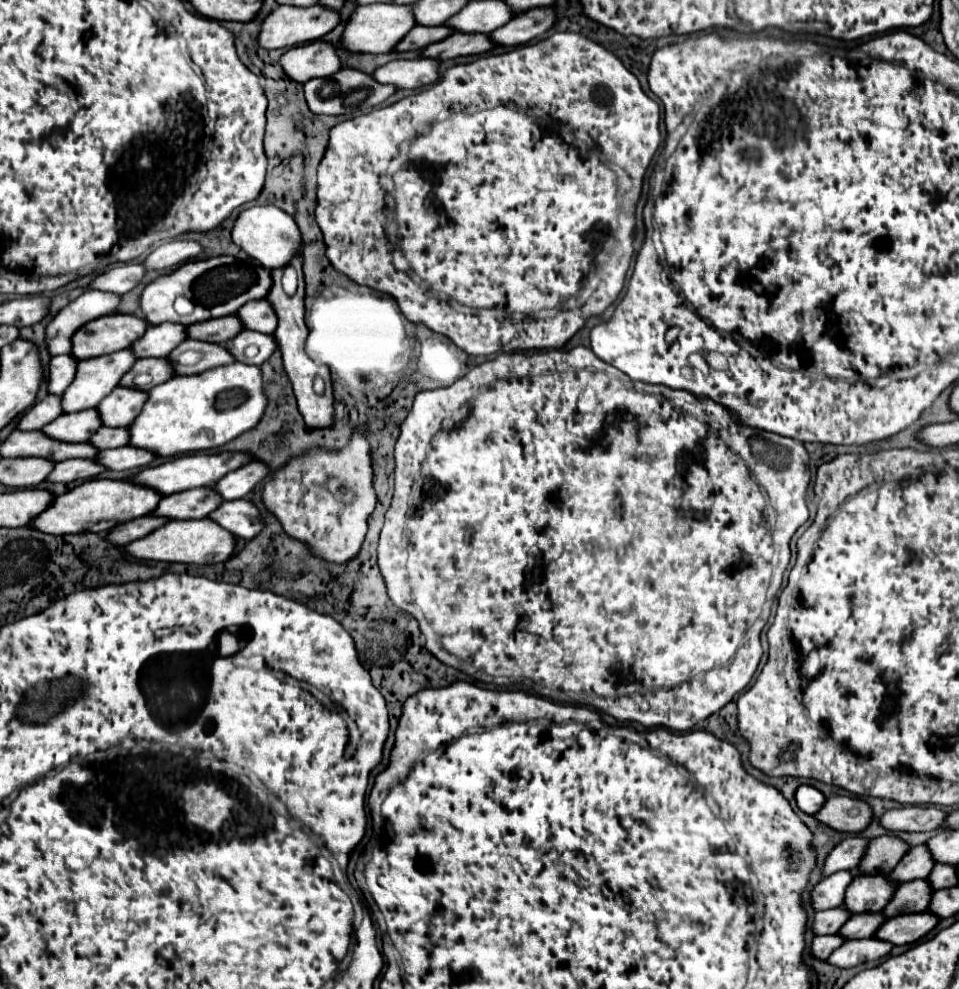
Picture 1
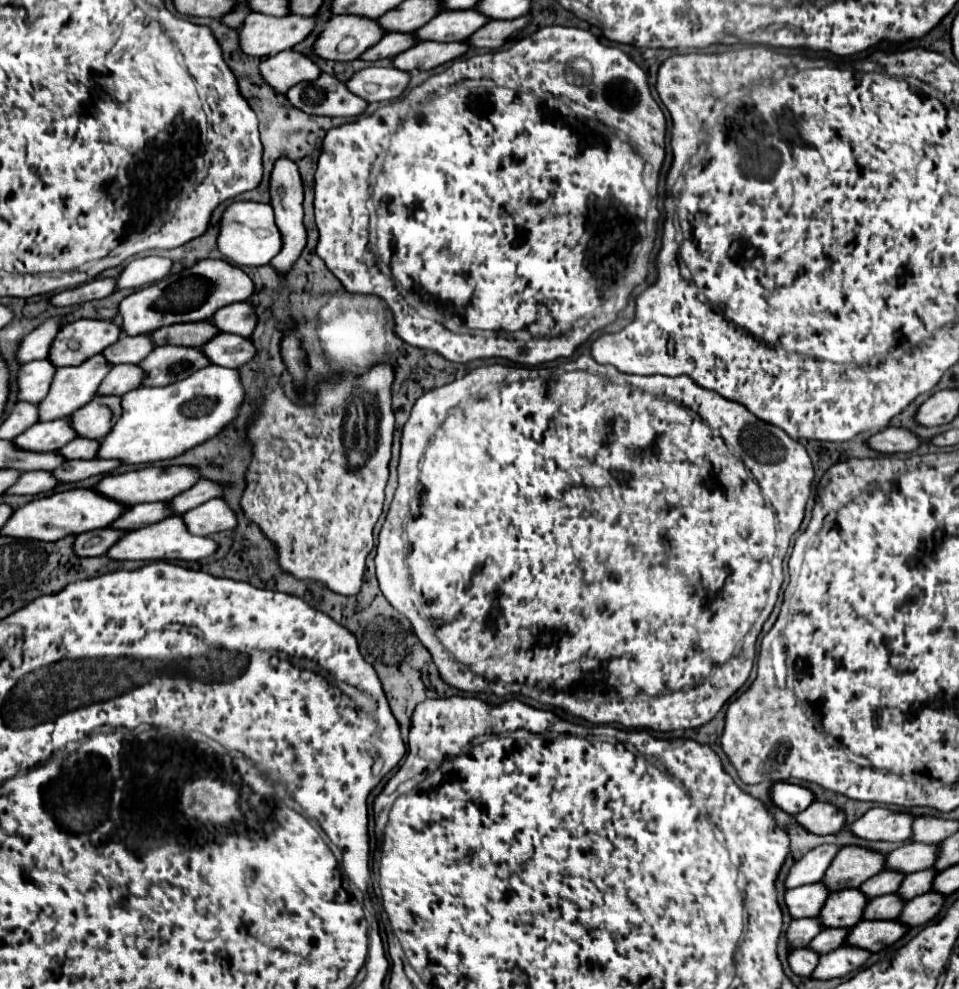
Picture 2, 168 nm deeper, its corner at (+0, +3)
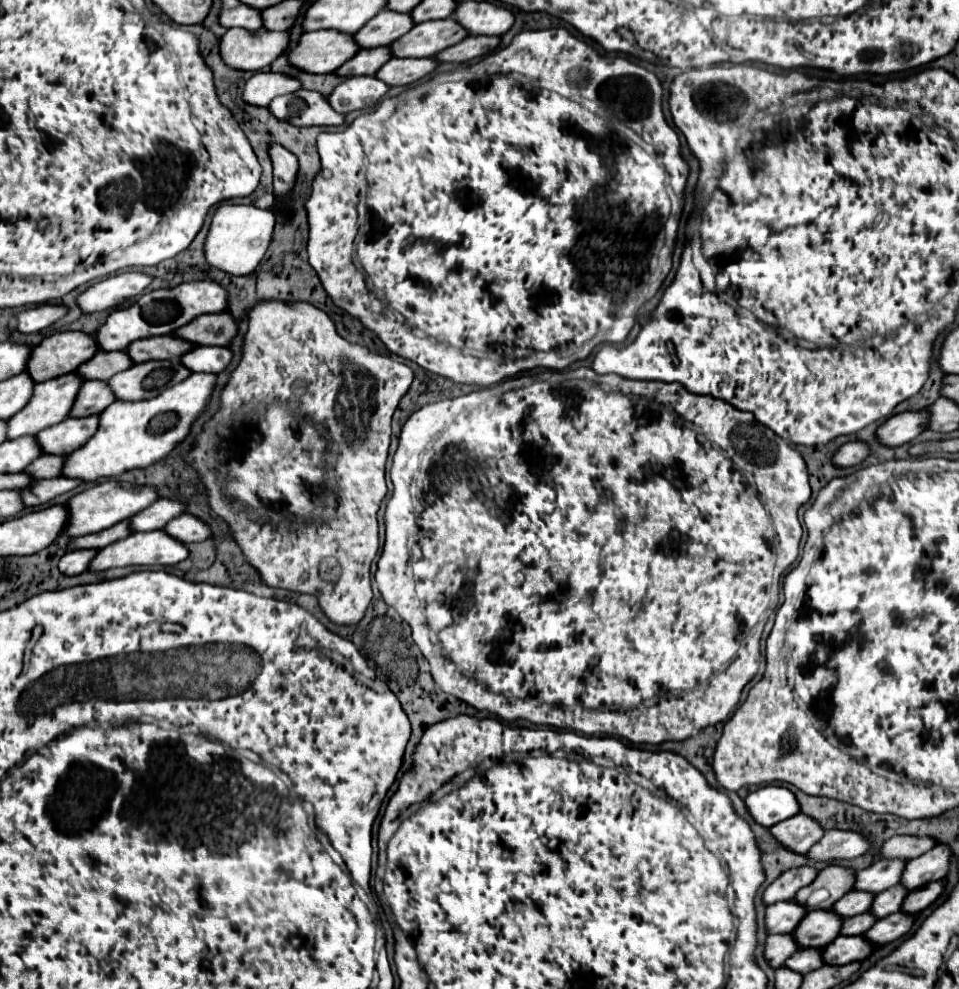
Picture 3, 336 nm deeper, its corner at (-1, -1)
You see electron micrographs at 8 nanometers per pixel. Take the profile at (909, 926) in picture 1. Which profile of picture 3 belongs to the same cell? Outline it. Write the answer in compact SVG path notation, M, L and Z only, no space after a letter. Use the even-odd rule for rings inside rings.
M840 935L824 949L824 963L844 965L846 961L864 961L874 949L876 945L862 935Z

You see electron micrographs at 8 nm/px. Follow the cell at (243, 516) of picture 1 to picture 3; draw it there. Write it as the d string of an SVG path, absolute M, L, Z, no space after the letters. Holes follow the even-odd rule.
M192 513L174 517L174 521L170 521L164 529L170 531L174 539L184 541L184 543L198 543L198 541L206 541L212 537L210 525L206 525L206 521L202 521L200 517Z

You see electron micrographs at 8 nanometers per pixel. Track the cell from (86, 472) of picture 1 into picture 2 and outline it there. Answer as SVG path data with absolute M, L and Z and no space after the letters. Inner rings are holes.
M33 471L21 473L15 485L11 485L5 495L41 495L57 487L55 477L49 471Z

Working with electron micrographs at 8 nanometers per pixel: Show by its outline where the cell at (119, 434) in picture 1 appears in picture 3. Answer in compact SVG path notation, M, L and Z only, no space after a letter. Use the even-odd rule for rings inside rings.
M42 455L38 457L38 461L34 461L34 465L26 467L26 471L34 473L34 477L38 479L50 479L62 473L64 463L66 463L66 455Z

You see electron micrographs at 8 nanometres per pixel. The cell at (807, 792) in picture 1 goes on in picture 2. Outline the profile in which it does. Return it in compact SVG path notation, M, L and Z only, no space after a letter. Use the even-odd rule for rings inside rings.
M773 783L769 789L769 797L775 807L789 815L797 815L813 803L813 793L801 785L791 783Z

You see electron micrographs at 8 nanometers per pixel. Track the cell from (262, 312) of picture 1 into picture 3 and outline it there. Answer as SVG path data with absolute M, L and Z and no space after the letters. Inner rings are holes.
M222 311L194 319L190 325L184 325L184 329L178 329L176 335L198 345L228 345L236 333L236 319L230 311Z

